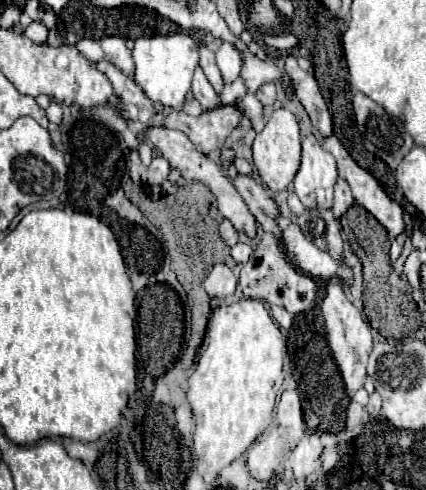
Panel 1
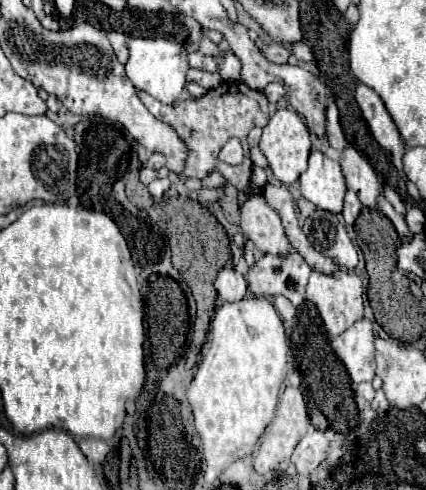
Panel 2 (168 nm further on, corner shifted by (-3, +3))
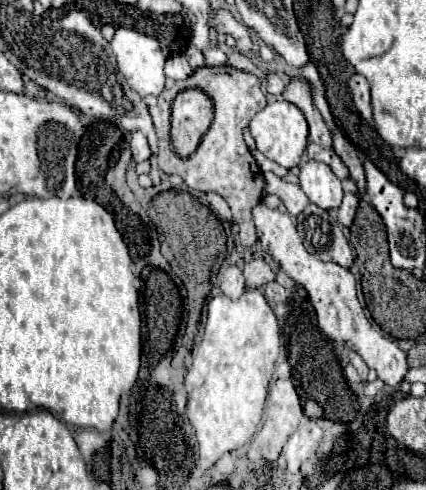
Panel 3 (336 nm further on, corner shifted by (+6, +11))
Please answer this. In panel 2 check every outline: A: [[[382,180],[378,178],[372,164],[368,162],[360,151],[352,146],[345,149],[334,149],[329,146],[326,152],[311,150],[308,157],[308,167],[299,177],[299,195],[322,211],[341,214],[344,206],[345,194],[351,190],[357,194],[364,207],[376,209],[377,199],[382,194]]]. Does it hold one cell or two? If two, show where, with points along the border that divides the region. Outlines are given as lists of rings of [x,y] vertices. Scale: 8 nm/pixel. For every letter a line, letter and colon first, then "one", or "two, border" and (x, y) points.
A: two, border (323, 153), (338, 164), (348, 189)

